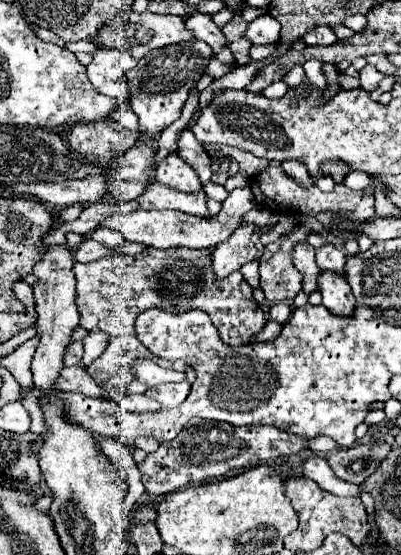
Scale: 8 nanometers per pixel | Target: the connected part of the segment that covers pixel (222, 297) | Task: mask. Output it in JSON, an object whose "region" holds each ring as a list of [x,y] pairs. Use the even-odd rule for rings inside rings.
{"region":[[[148,247],[136,255],[132,265],[108,267],[108,261],[112,261],[112,257],[102,257],[92,263],[74,263],[74,275],[78,279],[76,305],[80,307],[82,315],[80,327],[88,331],[100,329],[110,335],[106,351],[86,371],[108,391],[114,401],[122,401],[122,391],[126,391],[126,385],[130,383],[130,361],[134,357],[152,357],[152,353],[142,343],[138,343],[134,335],[134,321],[148,307],[204,309],[208,311],[212,323],[218,327],[220,337],[232,347],[250,343],[252,335],[266,323],[264,311],[254,303],[252,287],[246,283],[242,273],[234,271],[228,277],[218,279],[210,267],[208,251],[192,251],[184,247]],[[114,379],[118,381],[118,387],[110,385]]]}

